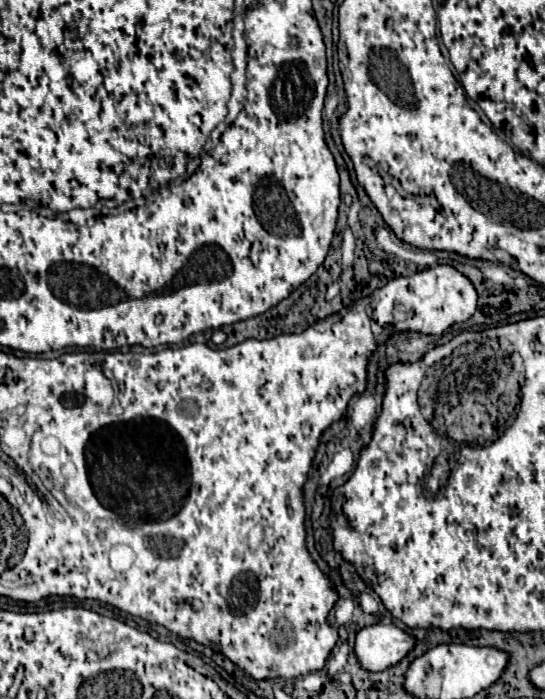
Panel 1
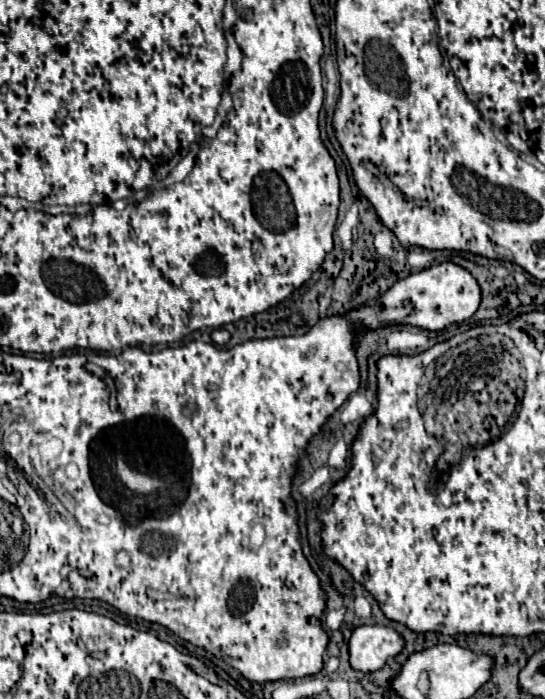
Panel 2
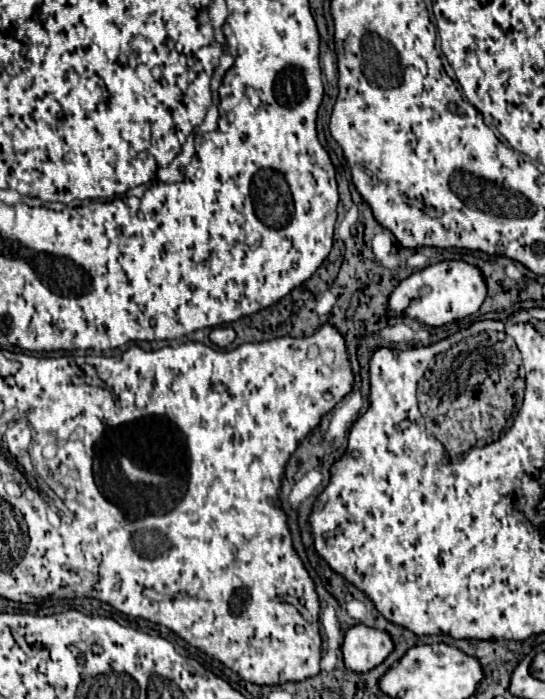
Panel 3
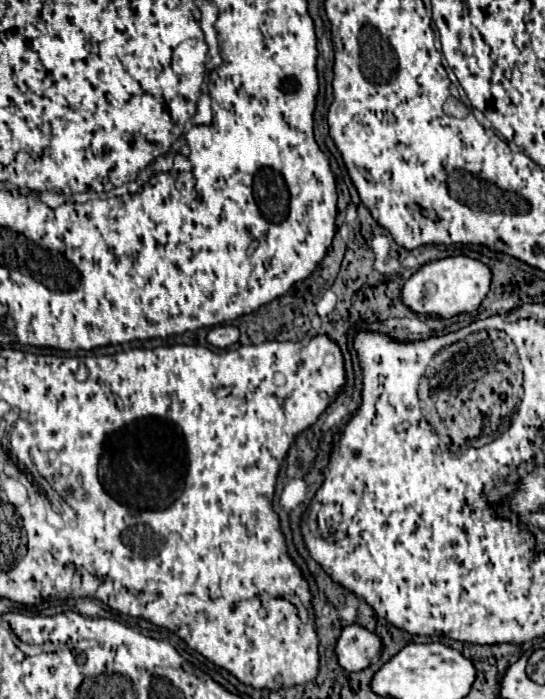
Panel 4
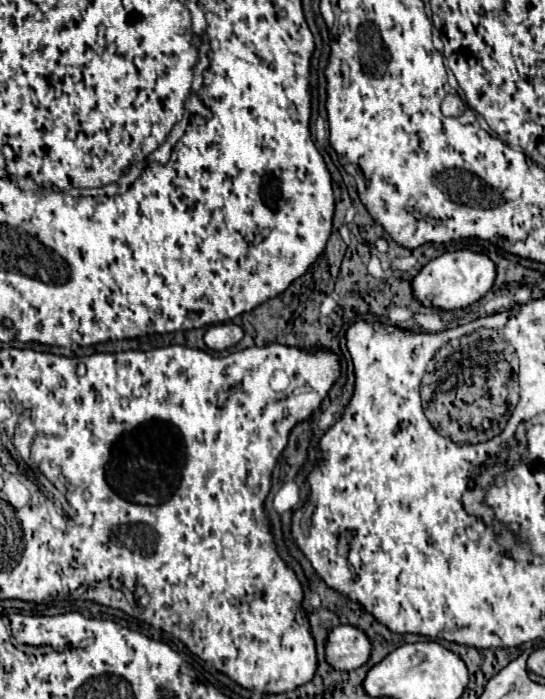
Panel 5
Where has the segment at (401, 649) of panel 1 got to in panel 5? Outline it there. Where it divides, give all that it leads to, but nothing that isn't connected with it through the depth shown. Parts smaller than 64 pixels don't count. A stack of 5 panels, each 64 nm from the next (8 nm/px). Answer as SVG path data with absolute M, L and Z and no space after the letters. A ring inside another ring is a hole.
M338 626L330 632L326 644L326 660L336 670L356 670L370 658L370 638L356 626Z

